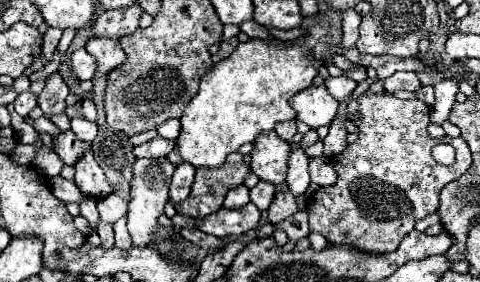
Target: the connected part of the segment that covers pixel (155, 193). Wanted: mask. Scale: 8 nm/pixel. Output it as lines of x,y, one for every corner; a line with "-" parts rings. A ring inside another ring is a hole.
137,159
133,165
133,181
131,181
131,201
129,201
129,219
127,229
137,247
147,247
153,241
153,235
159,227
159,215
167,203
167,191
171,183
171,175
175,165
159,159

